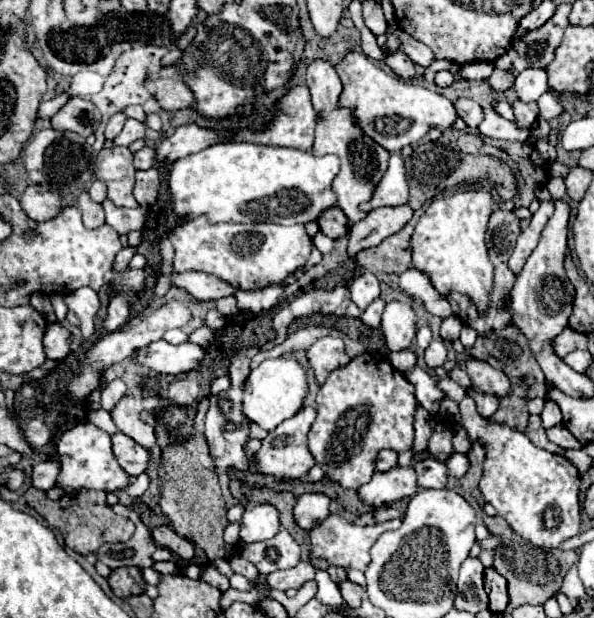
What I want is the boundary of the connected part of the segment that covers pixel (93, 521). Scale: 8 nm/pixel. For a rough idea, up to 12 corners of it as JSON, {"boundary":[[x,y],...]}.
{"boundary":[[81,489],[61,509],[45,491],[25,499],[81,555],[127,541],[133,525],[105,491]]}

